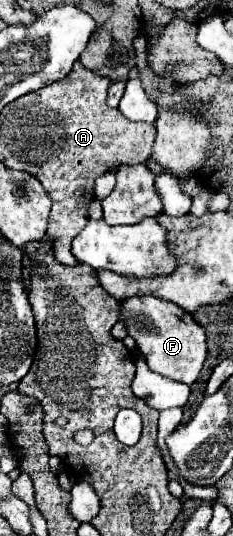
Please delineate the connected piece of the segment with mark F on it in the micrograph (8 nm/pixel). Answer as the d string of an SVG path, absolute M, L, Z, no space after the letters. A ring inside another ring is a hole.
M135 296L121 302L121 316L129 336L137 342L149 368L171 380L181 380L193 384L199 378L203 362L207 358L205 330L193 320L191 314L183 312L179 306L165 302L155 296Z

